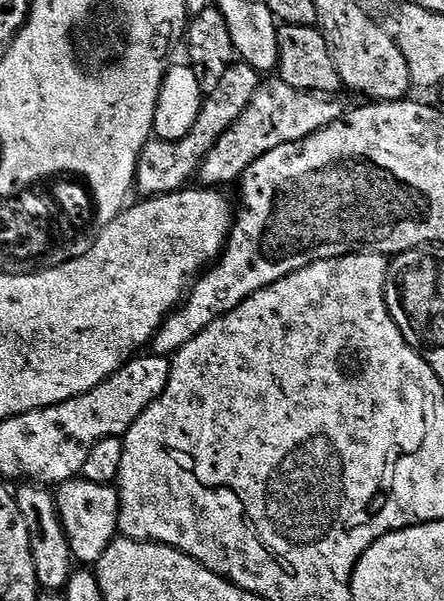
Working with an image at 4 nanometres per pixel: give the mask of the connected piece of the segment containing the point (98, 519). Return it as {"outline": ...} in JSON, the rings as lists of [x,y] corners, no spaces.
{"outline":[[[75,478],[57,485],[56,499],[58,515],[70,540],[70,553],[79,565],[97,565],[98,559],[109,550],[110,543],[119,535],[117,487]]]}

